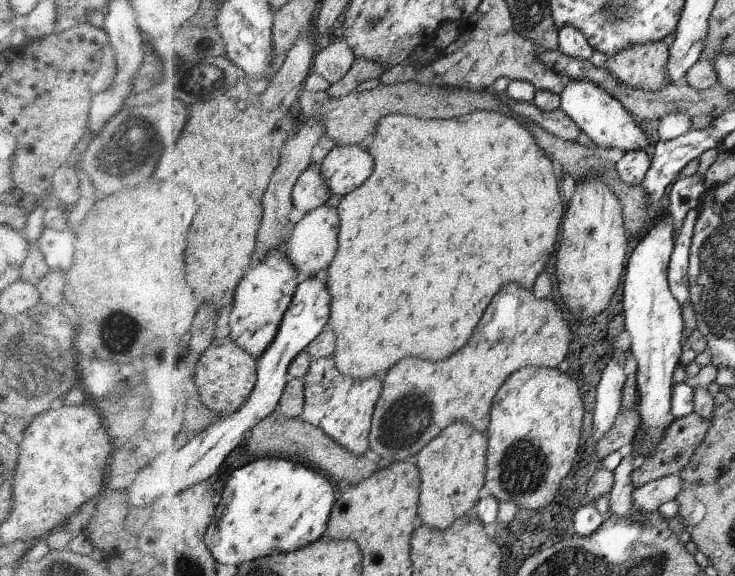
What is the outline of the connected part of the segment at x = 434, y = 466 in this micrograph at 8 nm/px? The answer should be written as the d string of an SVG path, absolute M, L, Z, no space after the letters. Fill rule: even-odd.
M456 422L450 430L446 430L446 434L443 431L416 455L414 461L421 470L418 516L422 525L443 531L474 508L487 473L486 450L489 450L489 438L484 433L472 425Z

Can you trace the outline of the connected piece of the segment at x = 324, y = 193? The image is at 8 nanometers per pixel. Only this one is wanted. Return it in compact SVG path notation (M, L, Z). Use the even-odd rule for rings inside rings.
M310 165L298 179L293 192L295 210L291 220L294 224L304 220L309 212L328 204L332 198L333 190L323 172L323 167Z

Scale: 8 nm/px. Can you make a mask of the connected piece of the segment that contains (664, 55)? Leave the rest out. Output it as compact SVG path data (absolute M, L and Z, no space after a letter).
M662 40L629 47L608 58L604 68L626 86L653 93L670 84L668 64L669 46Z

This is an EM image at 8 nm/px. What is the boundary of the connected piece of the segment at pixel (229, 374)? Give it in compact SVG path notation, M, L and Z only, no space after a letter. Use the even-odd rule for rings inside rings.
M229 336L216 340L197 362L195 394L210 408L210 412L233 415L241 411L257 388L259 362L256 355L241 347Z

